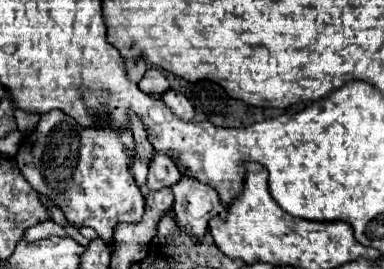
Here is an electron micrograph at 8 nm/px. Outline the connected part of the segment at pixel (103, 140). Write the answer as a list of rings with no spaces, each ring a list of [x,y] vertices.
[[[50,110],[40,116],[38,126],[34,132],[24,138],[20,144],[20,152],[16,154],[16,162],[24,178],[30,182],[30,186],[46,194],[66,216],[70,224],[76,226],[90,226],[96,230],[100,238],[106,242],[112,242],[112,230],[118,222],[138,222],[144,214],[144,196],[134,180],[134,176],[128,170],[128,152],[132,148],[132,132],[126,128],[118,128],[108,118],[106,110],[96,112],[100,120],[104,120],[104,126],[90,126],[82,128],[78,122],[74,122],[70,116],[66,116],[62,110]]]

